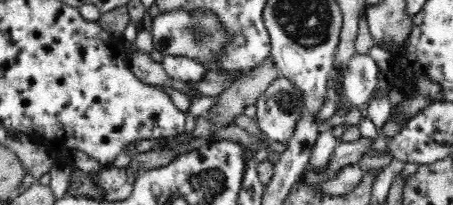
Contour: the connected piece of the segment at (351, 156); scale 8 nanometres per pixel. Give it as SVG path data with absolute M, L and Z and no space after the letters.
M360 138L360 140L356 140L356 142L340 142L340 144L336 146L334 154L332 154L332 162L330 162L328 174L324 176L324 174L318 174L318 172L306 168L304 178L306 178L312 186L314 186L314 184L320 184L322 180L328 182L328 180L332 180L342 168L358 164L358 162L362 160L364 152L370 150L370 146L372 146L372 140L370 140L370 138Z

